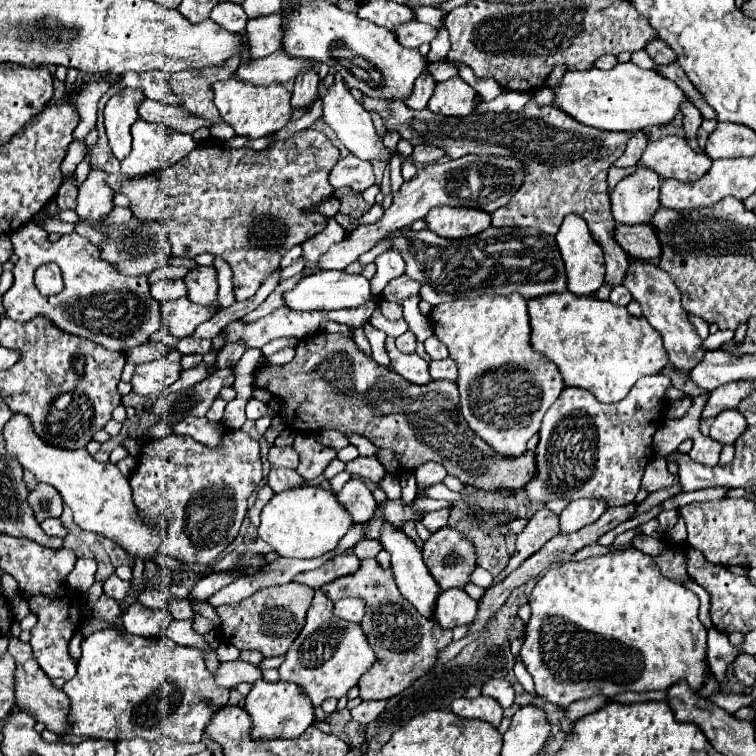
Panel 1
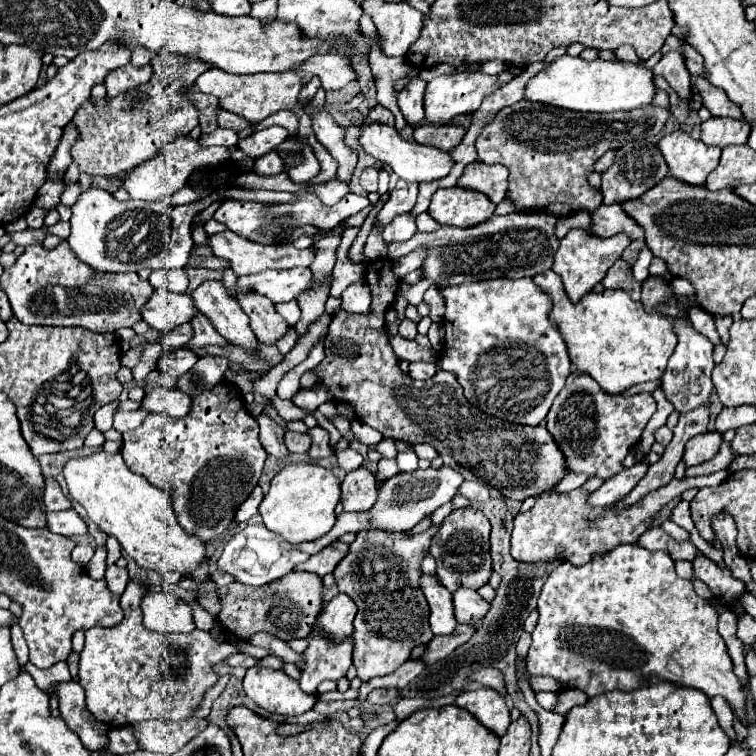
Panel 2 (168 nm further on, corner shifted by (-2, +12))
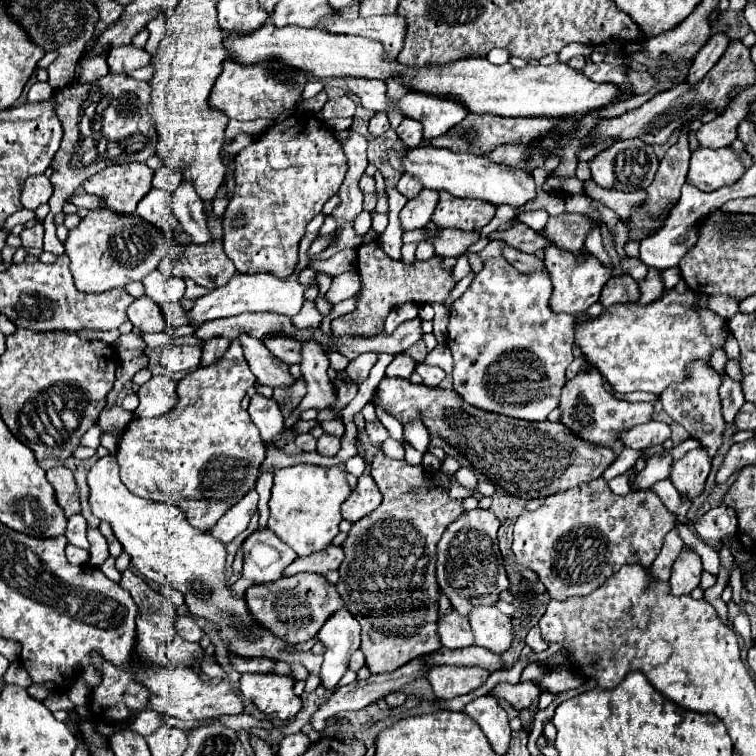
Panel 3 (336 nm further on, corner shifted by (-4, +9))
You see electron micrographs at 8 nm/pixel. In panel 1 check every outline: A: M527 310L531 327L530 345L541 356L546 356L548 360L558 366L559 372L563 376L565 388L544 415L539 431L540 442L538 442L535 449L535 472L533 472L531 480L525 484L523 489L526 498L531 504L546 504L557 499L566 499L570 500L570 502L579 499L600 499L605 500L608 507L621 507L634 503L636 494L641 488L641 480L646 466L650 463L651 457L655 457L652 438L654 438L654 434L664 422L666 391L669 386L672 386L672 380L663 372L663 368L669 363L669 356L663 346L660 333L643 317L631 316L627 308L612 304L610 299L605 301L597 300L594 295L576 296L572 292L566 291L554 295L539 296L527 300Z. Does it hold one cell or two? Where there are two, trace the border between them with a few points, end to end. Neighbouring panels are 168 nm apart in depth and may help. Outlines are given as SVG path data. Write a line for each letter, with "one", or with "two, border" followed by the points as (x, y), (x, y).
A: two, border (662, 372), (642, 376), (624, 397), (616, 402), (600, 402), (584, 387), (565, 386)

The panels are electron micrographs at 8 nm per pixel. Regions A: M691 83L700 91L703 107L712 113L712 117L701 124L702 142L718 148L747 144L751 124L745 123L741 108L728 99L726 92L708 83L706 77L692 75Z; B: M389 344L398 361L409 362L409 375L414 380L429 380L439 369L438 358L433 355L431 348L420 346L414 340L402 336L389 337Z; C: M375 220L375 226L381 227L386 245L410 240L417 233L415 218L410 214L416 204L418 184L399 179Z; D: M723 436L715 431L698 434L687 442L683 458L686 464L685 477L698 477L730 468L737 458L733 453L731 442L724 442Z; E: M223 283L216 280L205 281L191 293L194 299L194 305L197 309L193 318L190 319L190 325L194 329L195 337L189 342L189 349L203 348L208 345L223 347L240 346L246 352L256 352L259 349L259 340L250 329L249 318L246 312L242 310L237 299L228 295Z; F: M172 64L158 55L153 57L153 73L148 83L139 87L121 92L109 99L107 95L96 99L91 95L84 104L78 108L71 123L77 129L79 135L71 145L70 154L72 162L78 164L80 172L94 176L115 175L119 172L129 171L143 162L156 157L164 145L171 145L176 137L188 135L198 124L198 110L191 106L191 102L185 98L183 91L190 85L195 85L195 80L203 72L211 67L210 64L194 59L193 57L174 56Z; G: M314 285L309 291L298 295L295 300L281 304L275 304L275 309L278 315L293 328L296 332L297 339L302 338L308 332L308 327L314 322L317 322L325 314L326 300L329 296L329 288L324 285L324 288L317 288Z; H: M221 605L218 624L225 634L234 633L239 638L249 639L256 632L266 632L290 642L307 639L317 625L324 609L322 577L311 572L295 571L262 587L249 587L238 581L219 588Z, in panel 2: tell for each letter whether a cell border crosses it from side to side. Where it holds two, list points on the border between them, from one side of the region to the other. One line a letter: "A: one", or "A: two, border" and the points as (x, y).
A: two, border (712, 116), (729, 116), (744, 121)
B: two, border (410, 363), (418, 360), (434, 361), (437, 363)
C: two, border (409, 211), (397, 215), (382, 228)
D: two, border (723, 441), (712, 459), (686, 468)
E: two, border (197, 311), (213, 328), (231, 345)
F: one
G: two, border (296, 299), (300, 315), (292, 326)
H: one

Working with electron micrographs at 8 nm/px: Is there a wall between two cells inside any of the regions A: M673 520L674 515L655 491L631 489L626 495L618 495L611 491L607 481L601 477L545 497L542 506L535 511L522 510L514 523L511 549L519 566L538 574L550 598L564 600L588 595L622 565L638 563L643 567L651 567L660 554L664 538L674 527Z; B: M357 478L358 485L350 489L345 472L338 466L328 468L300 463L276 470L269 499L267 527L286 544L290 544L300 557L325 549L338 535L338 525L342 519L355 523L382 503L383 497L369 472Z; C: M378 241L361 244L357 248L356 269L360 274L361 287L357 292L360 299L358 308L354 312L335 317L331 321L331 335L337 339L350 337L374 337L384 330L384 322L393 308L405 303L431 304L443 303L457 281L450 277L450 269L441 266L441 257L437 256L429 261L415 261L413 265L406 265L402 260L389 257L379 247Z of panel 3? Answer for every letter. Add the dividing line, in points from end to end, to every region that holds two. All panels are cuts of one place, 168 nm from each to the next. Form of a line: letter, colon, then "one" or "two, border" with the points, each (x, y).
A: one
B: two, border (352, 489), (340, 506), (340, 513), (343, 518)
C: one

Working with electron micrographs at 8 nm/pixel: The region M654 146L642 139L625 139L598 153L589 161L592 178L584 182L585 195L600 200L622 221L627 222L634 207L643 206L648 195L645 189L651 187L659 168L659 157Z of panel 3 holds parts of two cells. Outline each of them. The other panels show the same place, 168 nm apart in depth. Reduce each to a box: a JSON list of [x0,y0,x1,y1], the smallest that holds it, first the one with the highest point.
[[589,139,659,193],[584,178,648,222]]

